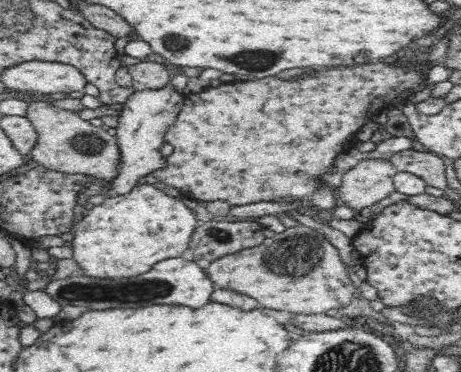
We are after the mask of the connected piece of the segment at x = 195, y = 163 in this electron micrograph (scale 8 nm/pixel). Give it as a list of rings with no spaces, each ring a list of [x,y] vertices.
[[[423,61],[409,67],[393,66],[393,68],[391,66],[387,68],[387,64],[373,64],[373,66],[363,66],[363,68],[347,68],[343,72],[341,70],[329,70],[327,74],[319,72],[317,78],[311,76],[311,78],[301,78],[301,80],[295,80],[295,82],[283,82],[283,80],[277,80],[277,78],[263,78],[263,80],[259,79],[255,80],[255,82],[229,82],[223,83],[218,87],[210,87],[210,89],[199,94],[186,95],[175,123],[167,128],[166,135],[164,136],[164,140],[174,146],[173,154],[166,157],[170,167],[165,172],[155,173],[154,176],[166,185],[180,189],[185,196],[190,193],[195,200],[199,201],[225,201],[236,207],[243,206],[244,204],[253,204],[261,200],[284,200],[289,202],[289,200],[295,200],[295,198],[306,198],[306,200],[310,200],[311,205],[320,208],[334,208],[337,205],[334,198],[335,193],[328,191],[327,187],[323,187],[323,185],[317,185],[311,178],[317,176],[317,174],[323,174],[334,162],[334,157],[341,150],[348,147],[347,140],[351,138],[352,133],[357,132],[364,126],[366,111],[370,108],[374,99],[377,99],[380,95],[393,99],[395,95],[399,95],[408,87],[421,83],[428,69],[428,65]]]

